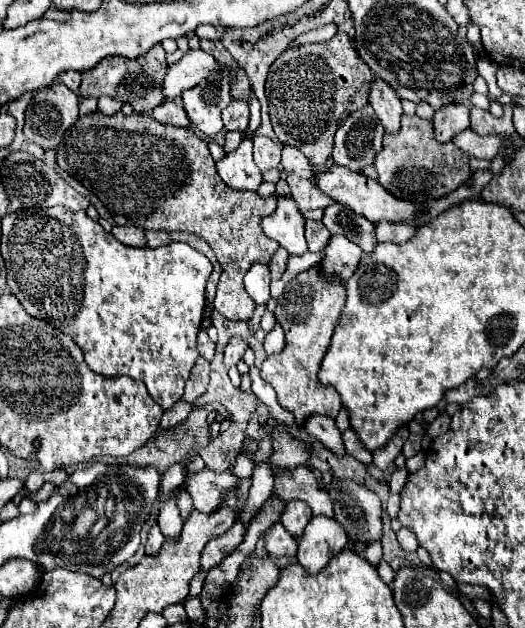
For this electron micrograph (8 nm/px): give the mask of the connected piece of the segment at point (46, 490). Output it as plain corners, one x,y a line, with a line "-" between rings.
43,482
43,486
41,486
37,492
29,492
29,490
25,488
25,494
27,494
29,498
33,498
35,502
43,502
43,500
47,500
47,498
53,494
53,488
55,488
53,482

